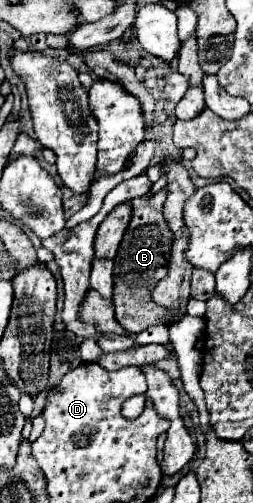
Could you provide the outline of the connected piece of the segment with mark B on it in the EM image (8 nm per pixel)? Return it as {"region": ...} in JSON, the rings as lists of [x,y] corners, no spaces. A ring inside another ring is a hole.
{"region":[[[161,190],[155,196],[143,196],[131,200],[131,204],[135,206],[135,214],[115,256],[115,270],[113,270],[115,314],[119,324],[129,334],[139,334],[145,328],[163,322],[163,318],[171,314],[171,310],[163,310],[161,306],[155,306],[155,302],[151,302],[151,290],[161,280],[161,276],[167,274],[167,262],[171,256],[171,242],[173,242],[173,234],[161,212],[163,202],[165,202],[165,190]]]}

